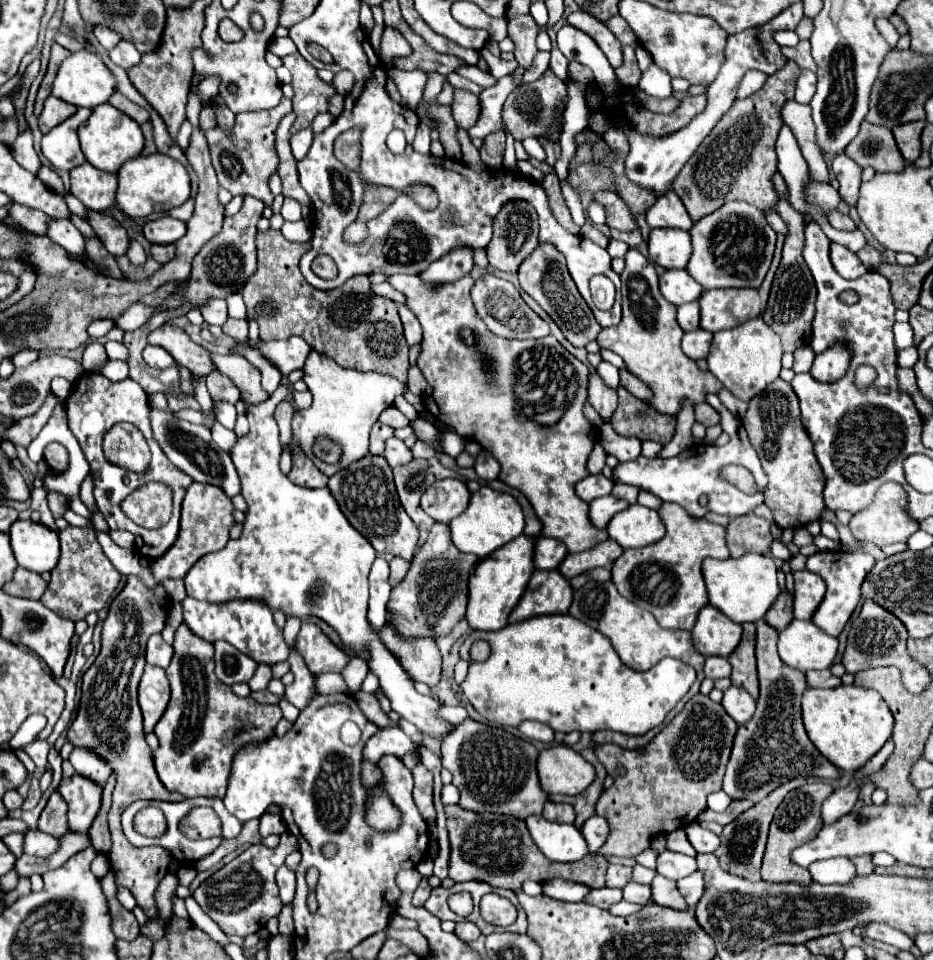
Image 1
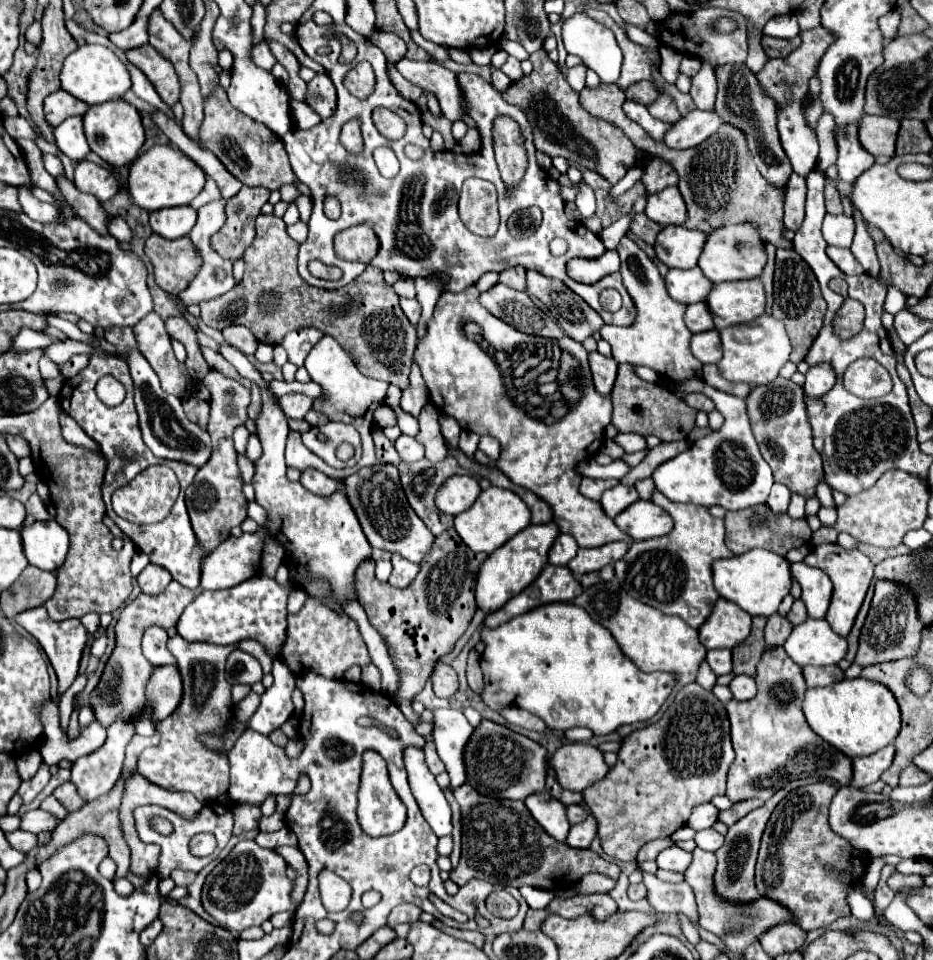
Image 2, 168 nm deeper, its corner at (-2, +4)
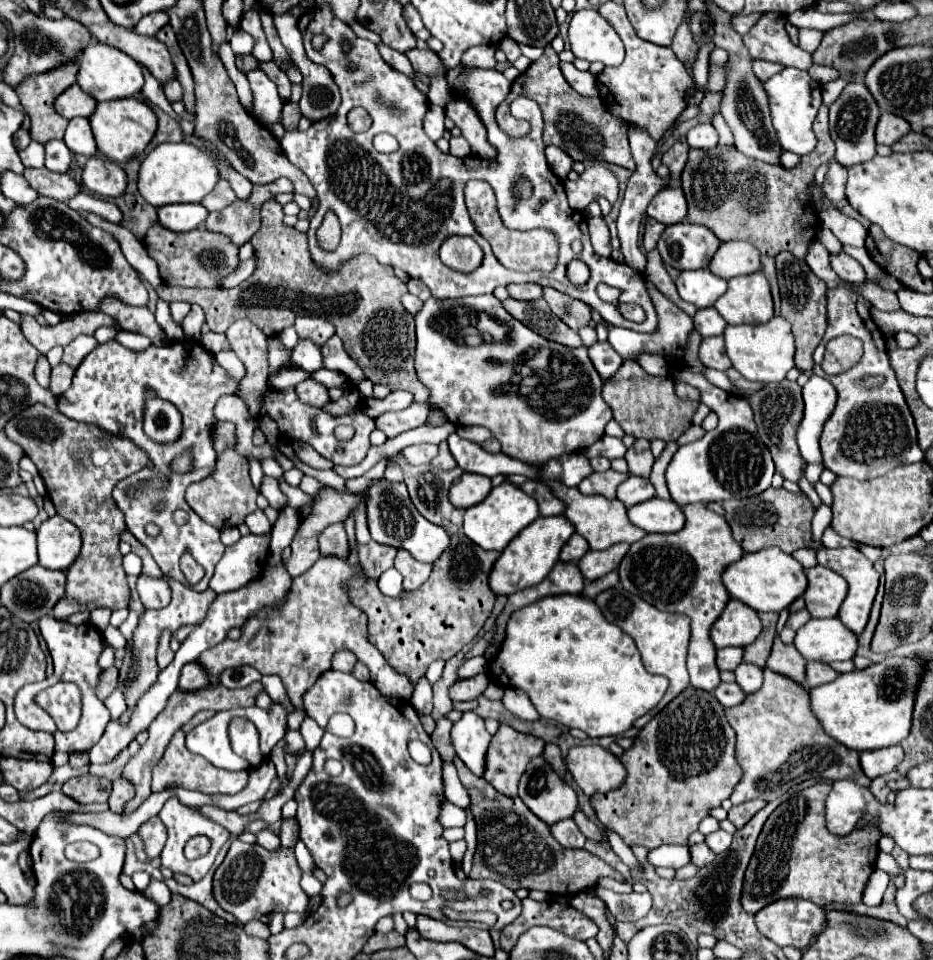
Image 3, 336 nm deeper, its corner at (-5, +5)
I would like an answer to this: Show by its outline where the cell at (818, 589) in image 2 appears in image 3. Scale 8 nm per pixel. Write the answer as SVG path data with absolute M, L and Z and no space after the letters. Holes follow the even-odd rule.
M813 566L807 572L809 586L803 594L807 610L813 618L835 618L841 602L847 596L847 582L837 572Z

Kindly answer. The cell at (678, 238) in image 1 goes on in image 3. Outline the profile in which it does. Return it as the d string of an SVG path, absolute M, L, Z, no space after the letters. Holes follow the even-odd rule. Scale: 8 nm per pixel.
M679 222L667 226L659 240L659 252L665 264L677 270L699 270L709 266L713 254L721 246L715 234L699 224Z

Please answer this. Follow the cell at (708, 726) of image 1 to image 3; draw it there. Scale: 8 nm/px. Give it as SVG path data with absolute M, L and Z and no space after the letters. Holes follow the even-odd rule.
M693 686L685 688L651 718L635 738L633 746L623 752L621 762L627 766L625 784L615 792L593 794L589 800L603 826L613 828L629 846L639 844L649 850L663 844L687 844L689 834L695 832L699 822L709 816L711 808L721 806L721 802L731 796L743 776L743 770L735 760L735 732L725 718L723 706L711 692L695 690Z

